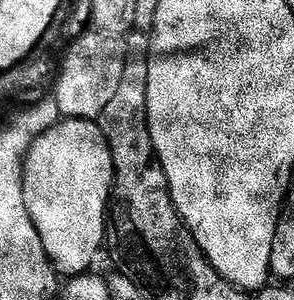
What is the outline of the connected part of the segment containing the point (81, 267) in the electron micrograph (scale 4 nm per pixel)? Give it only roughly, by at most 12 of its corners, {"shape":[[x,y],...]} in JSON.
{"shape":[[95,120],[23,161],[25,206],[67,278],[90,273],[115,167]]}

